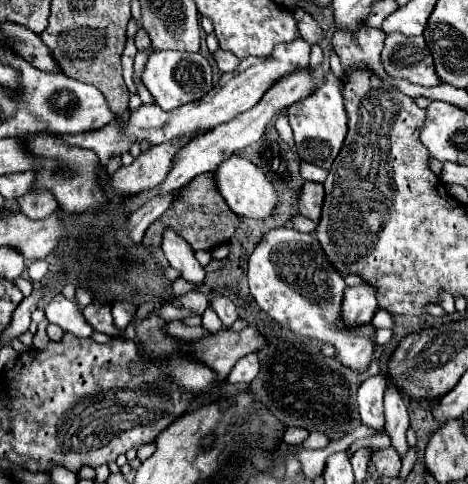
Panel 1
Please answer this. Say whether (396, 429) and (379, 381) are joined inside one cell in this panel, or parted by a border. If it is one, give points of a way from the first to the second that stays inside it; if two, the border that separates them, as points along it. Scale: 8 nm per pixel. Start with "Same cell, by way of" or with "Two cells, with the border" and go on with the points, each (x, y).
Two cells, with the border (383, 429), (383, 427), (385, 426), (383, 399), (388, 382)

